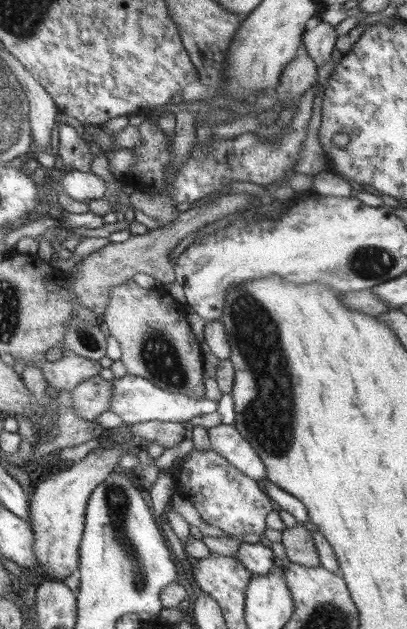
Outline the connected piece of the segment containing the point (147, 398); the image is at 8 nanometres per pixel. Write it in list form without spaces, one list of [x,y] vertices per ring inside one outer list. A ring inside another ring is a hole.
[[[127,373],[123,377],[112,380],[109,410],[121,417],[127,425],[145,421],[165,421],[188,425],[190,419],[196,415],[206,415],[206,413],[217,411],[217,401],[205,397],[194,399],[184,394],[172,393],[156,387],[146,378]]]

